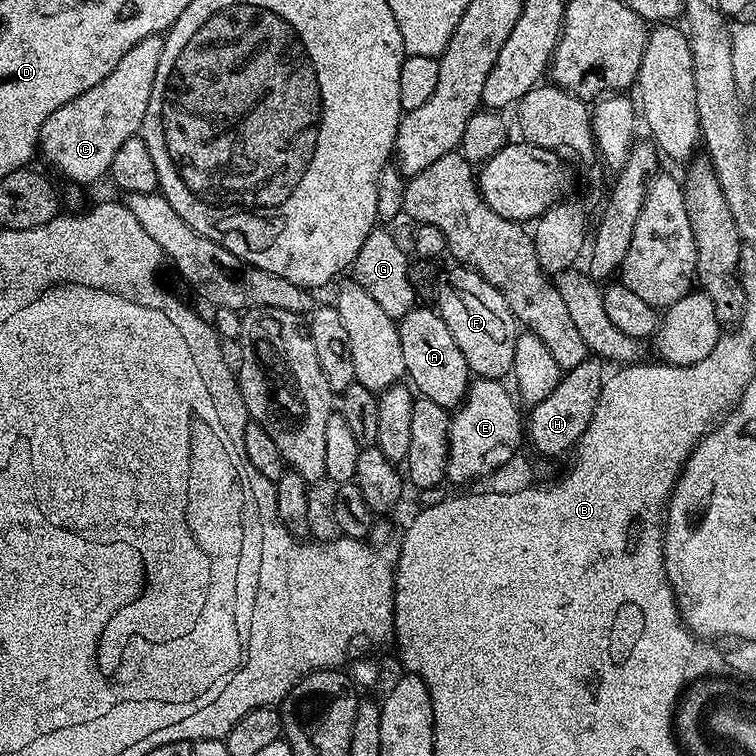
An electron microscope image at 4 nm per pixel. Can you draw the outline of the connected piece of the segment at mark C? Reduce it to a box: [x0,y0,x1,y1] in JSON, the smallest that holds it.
[38,36,163,184]

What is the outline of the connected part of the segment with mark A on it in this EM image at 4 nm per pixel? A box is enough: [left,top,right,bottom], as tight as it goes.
[398,306,470,410]

